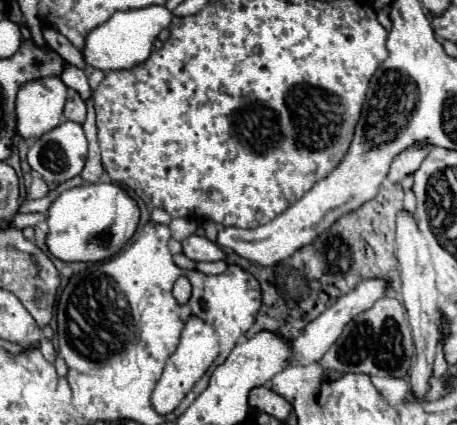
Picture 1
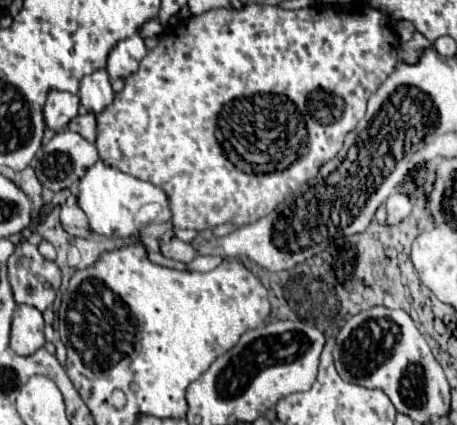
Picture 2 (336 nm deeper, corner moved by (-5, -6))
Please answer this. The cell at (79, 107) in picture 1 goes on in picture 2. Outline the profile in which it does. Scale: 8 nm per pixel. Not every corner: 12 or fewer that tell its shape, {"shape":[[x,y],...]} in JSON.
{"shape":[[95,114],[75,116],[69,130],[95,142]]}

